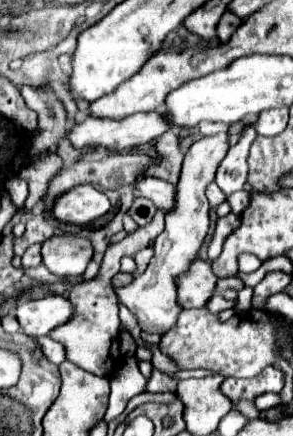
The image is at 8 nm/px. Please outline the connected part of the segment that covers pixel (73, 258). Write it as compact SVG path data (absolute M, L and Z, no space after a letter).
M54 235L42 243L42 263L58 277L82 275L92 255L92 243L76 235Z

